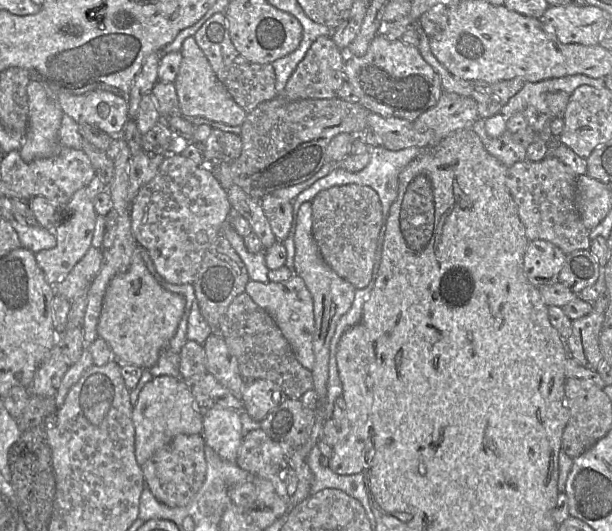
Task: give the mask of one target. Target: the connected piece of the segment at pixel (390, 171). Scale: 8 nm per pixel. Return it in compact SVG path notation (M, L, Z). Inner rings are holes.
M379 146L375 148L370 148L368 152L370 155L370 161L363 170L352 173L342 168L333 169L327 176L316 181L312 186L301 192L292 201L292 208L293 208L292 228L296 227L297 213L300 206L304 202L311 202L313 198L323 190L329 189L333 186L342 186L347 184L368 186L377 192L382 205L384 224L385 224L390 206L397 198L397 189L400 173L405 169L405 167L408 164L410 164L415 158L424 153L427 149L428 148L426 147L411 147L398 151L391 151L382 146Z

